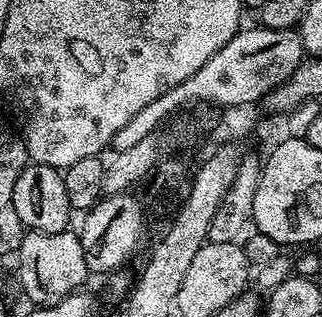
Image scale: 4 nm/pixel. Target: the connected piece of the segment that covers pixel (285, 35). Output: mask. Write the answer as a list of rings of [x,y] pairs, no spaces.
[[[254,27],[236,31],[199,67],[208,84],[218,85],[225,91],[227,108],[254,105],[254,100],[260,101],[277,81],[290,79],[294,68],[305,60],[298,31]]]

